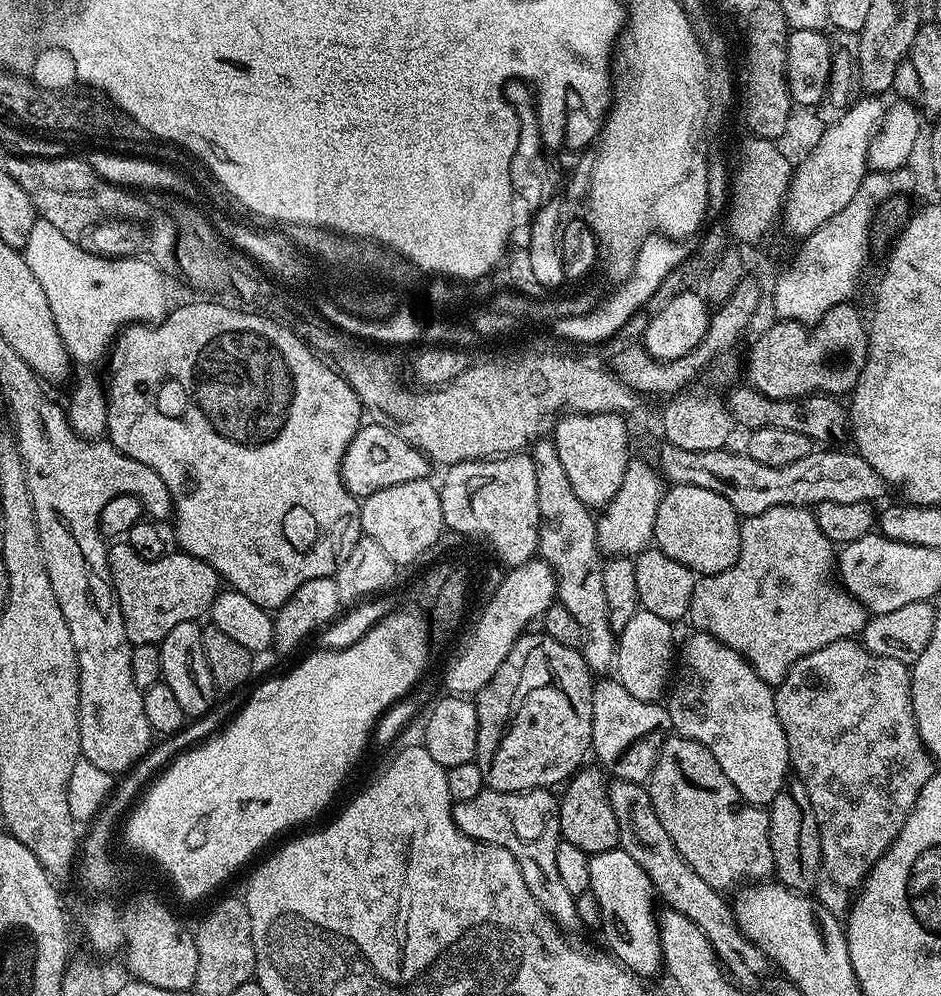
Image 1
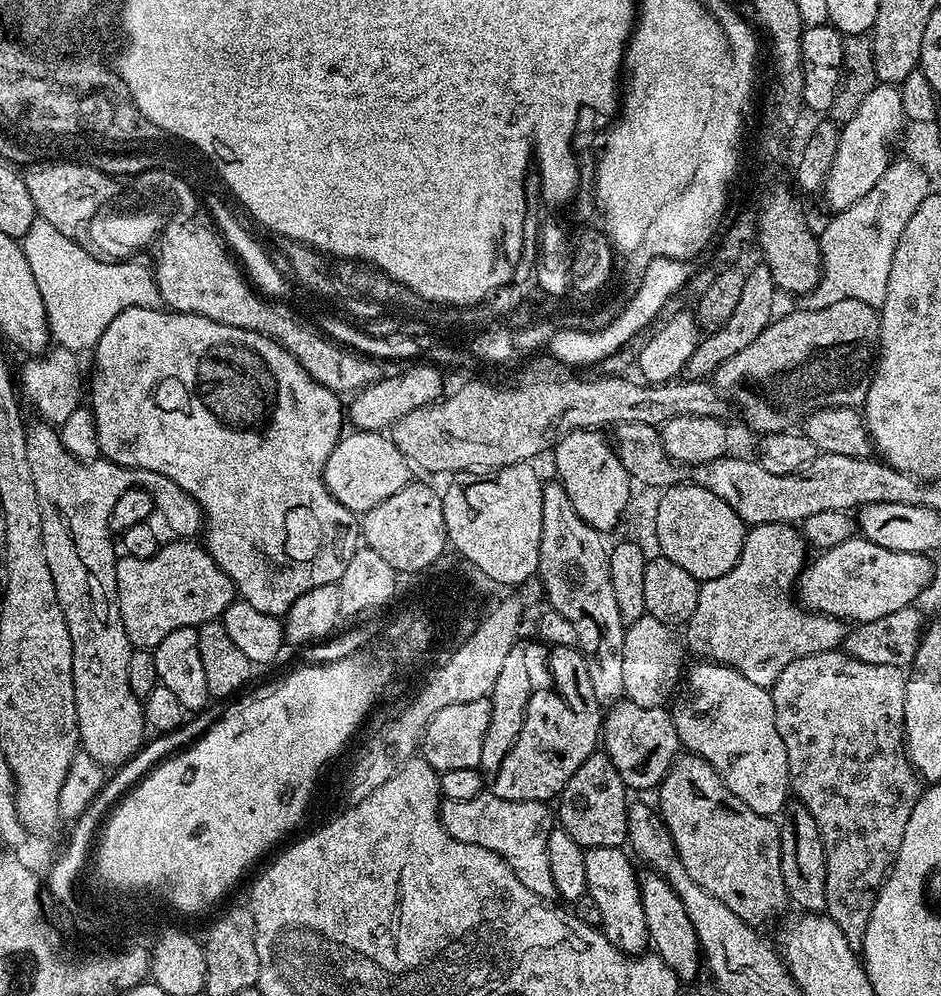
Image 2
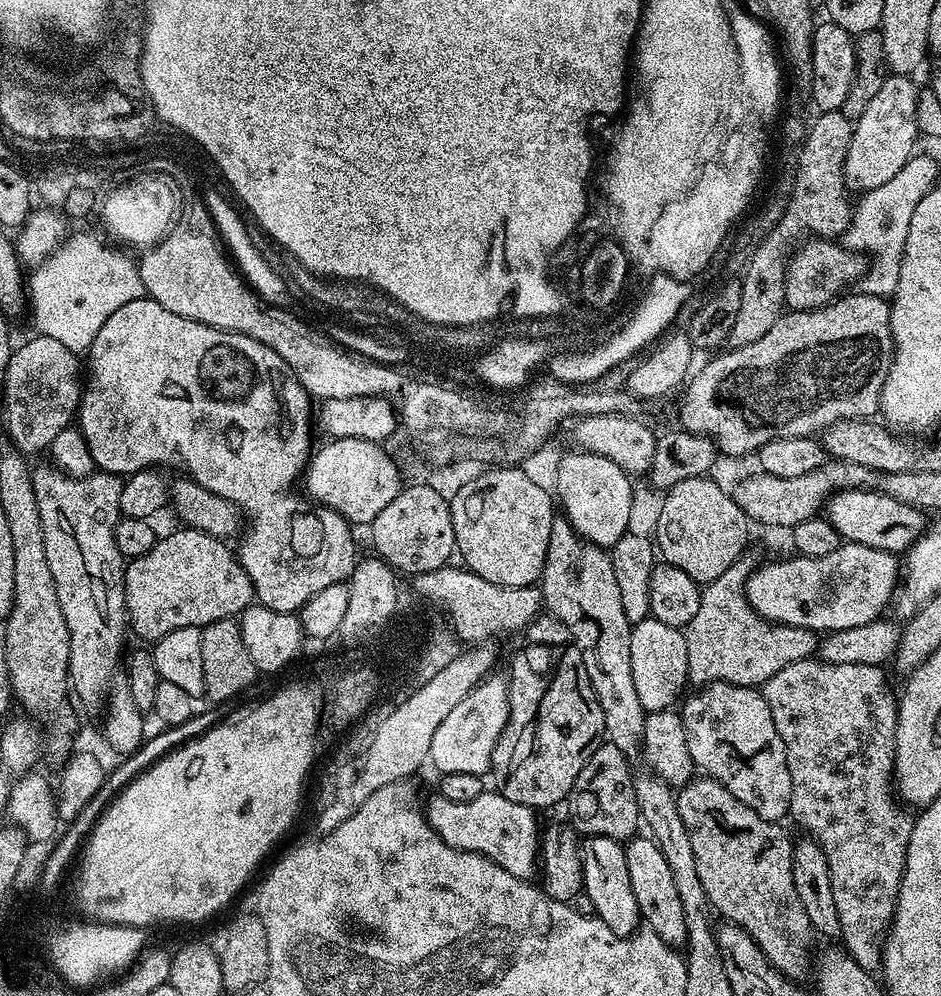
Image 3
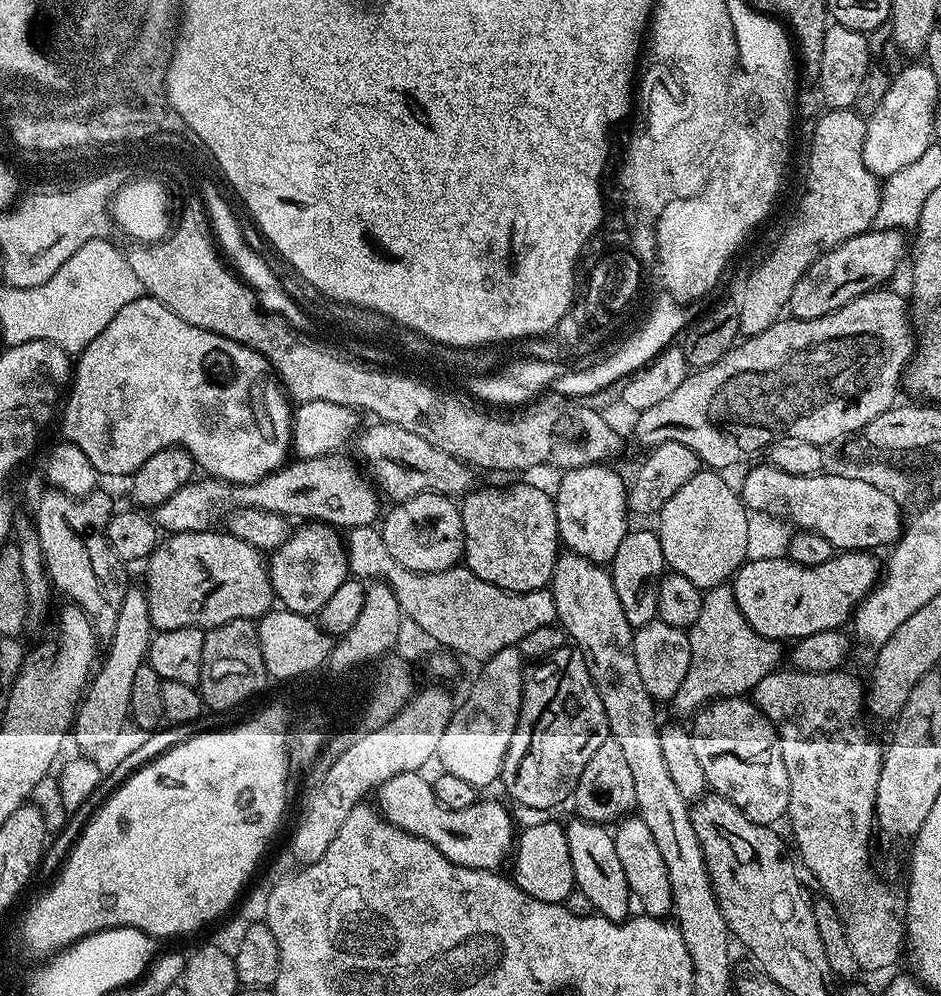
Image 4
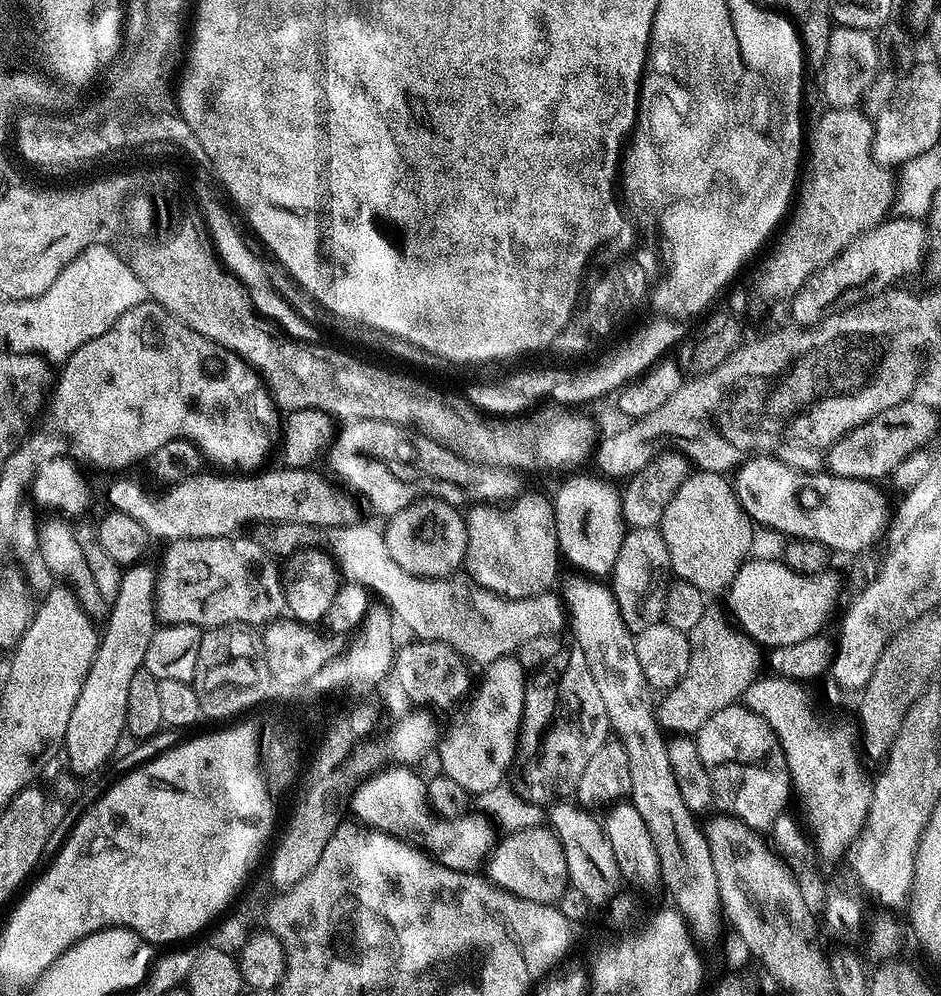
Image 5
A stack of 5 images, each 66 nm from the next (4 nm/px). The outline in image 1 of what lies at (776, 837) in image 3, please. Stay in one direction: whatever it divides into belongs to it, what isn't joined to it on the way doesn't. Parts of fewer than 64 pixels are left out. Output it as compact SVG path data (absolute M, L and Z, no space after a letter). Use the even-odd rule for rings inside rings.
M669 735L646 787L654 814L658 814L658 822L670 834L678 854L710 887L736 890L749 882L767 881L775 873L767 811L738 794L706 746L685 736Z

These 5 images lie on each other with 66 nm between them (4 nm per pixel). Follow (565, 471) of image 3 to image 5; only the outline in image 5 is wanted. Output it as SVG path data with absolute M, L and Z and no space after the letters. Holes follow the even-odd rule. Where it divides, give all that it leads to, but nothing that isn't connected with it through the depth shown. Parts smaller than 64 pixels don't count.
M574 476L554 495L556 529L560 554L573 564L577 573L588 578L608 578L618 562L618 550L624 541L626 525L620 513L620 492L605 479Z

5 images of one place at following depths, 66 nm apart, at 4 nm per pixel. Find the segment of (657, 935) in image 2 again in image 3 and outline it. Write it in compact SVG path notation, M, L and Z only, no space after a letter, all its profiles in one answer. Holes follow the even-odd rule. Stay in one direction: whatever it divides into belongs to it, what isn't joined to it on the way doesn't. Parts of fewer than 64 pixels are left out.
M633 838L627 841L626 871L630 873L630 886L640 907L640 919L662 942L680 946L687 941L686 910L682 910L682 898L678 898L678 886L674 874L670 874L670 862L662 854L656 841L651 838Z

